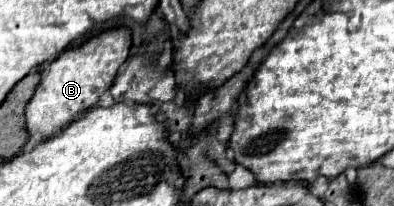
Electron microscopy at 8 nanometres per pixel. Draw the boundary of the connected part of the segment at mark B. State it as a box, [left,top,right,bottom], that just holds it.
[27,26,131,140]

